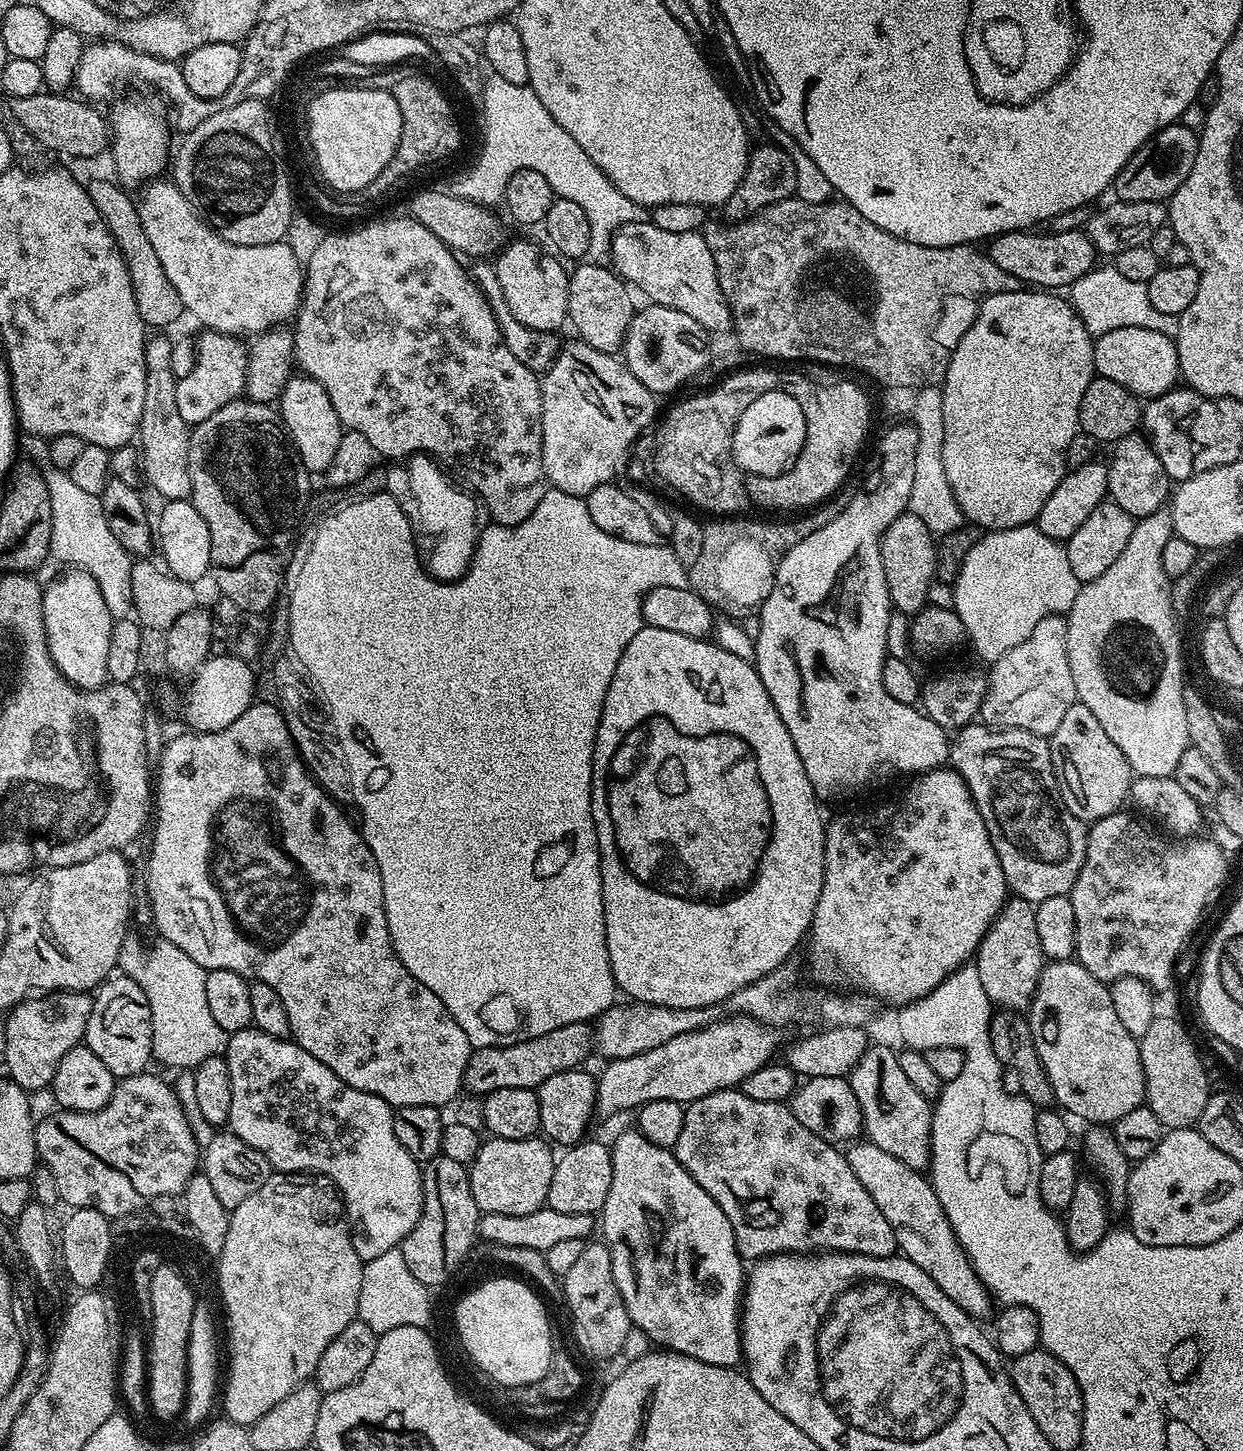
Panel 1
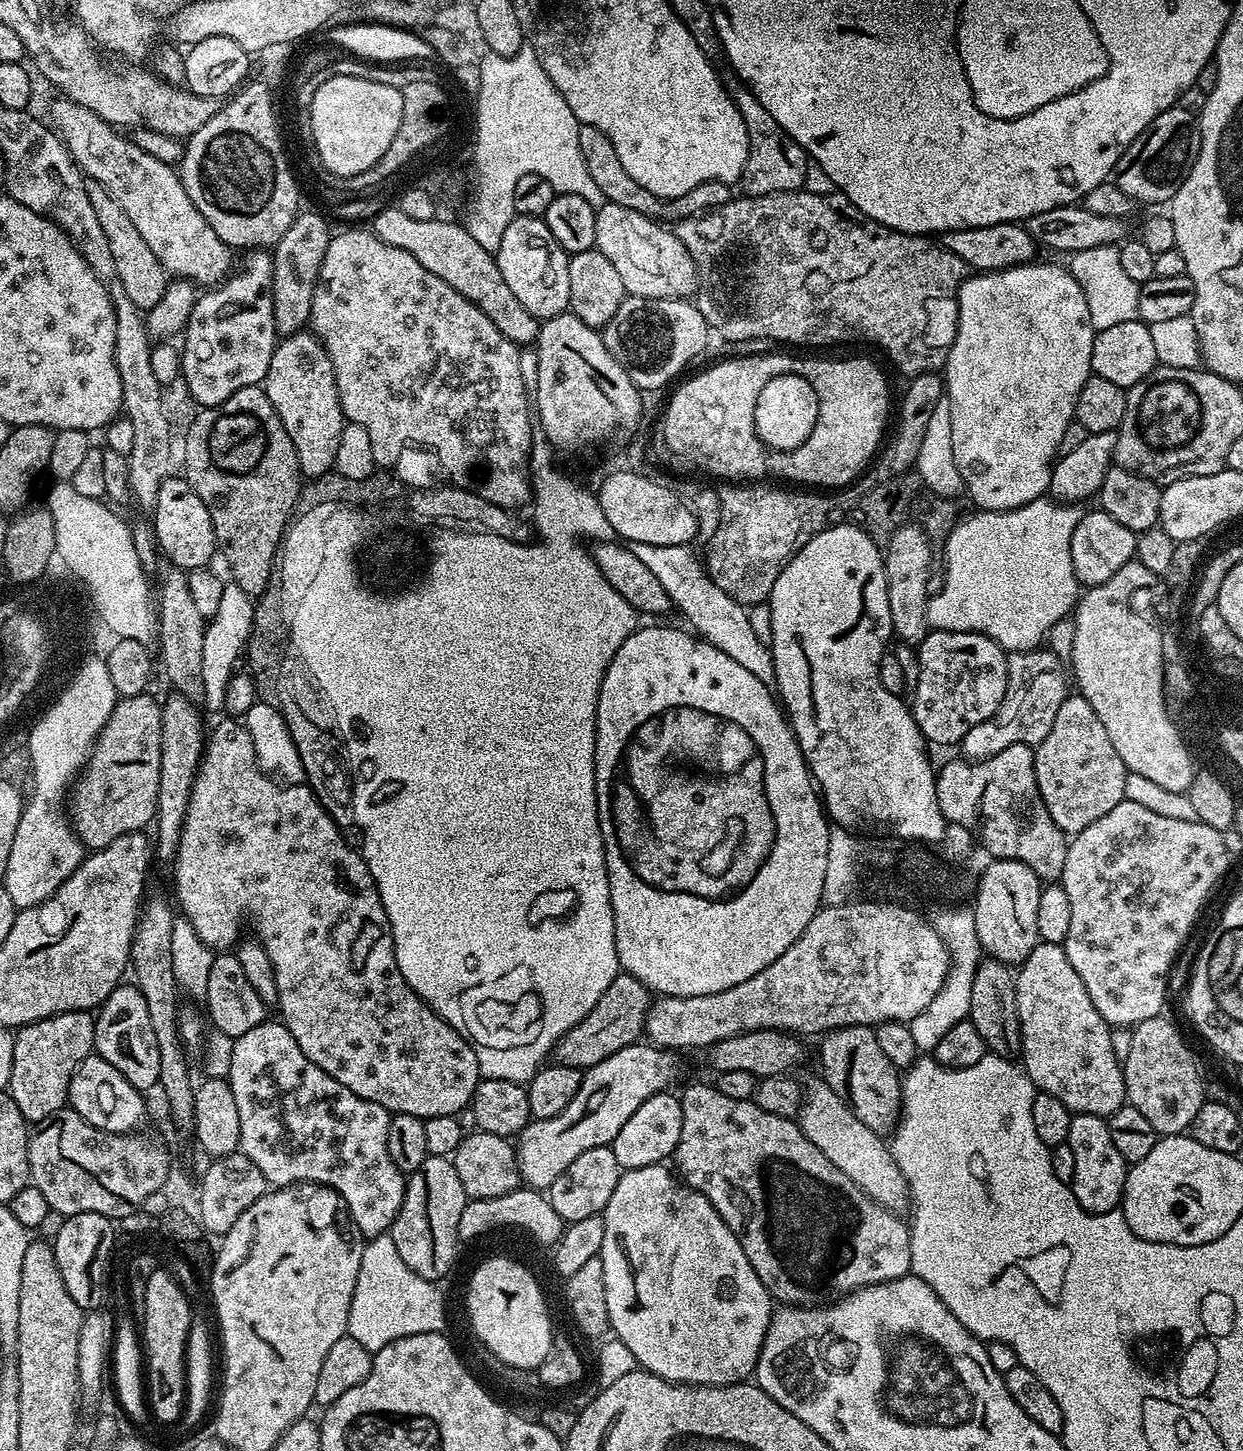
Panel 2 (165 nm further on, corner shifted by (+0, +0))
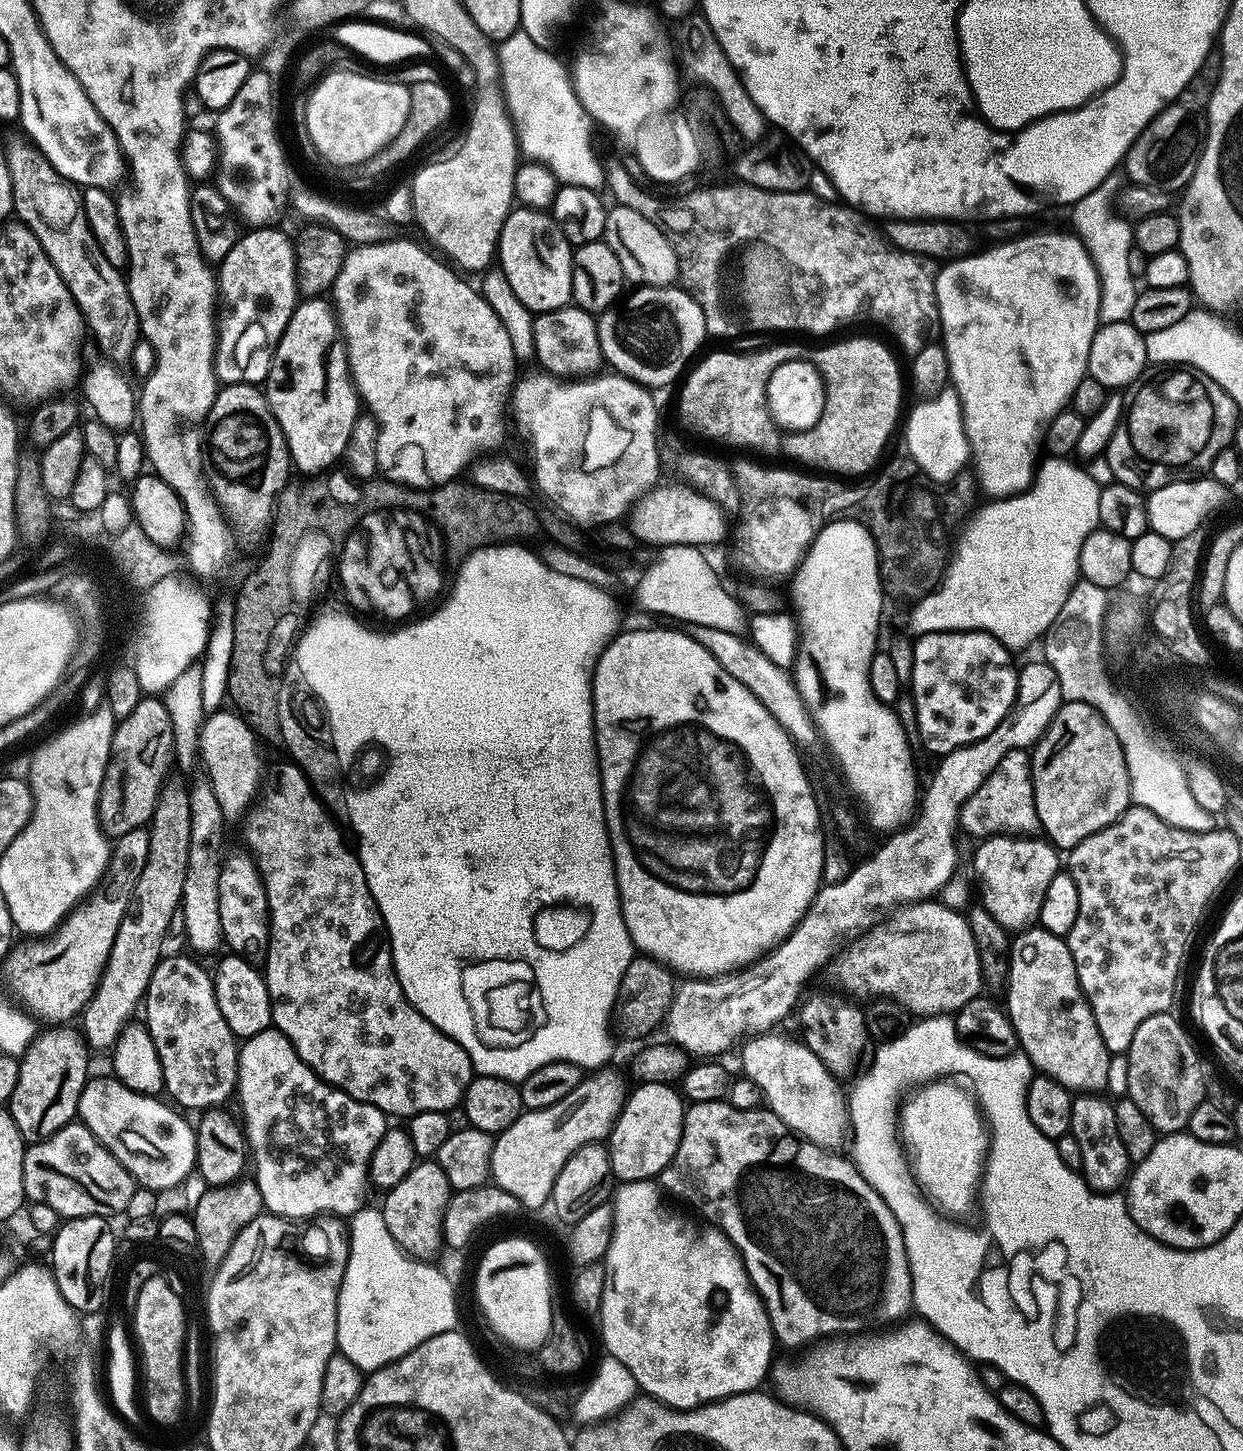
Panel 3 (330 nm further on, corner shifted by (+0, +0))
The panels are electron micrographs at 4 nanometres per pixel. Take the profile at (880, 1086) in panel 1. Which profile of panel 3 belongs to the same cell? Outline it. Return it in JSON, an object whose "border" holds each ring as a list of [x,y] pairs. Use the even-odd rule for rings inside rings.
{"border":[[[820,996],[806,1000],[798,1008],[800,1028],[804,1031],[803,1043],[807,1044],[814,1054],[818,1054],[818,1058],[833,1076],[845,1078],[844,1076],[850,1075],[859,1066],[860,1059],[864,1056],[864,1047],[870,1044],[863,1011],[852,1004],[839,1004],[836,1000],[823,1000]]]}

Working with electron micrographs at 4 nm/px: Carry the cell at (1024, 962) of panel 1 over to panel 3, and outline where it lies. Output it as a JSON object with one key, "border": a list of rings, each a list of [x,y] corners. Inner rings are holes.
{"border":[[[990,836],[979,841],[976,848],[976,876],[980,879],[979,903],[1002,926],[1005,932],[1015,934],[1033,927],[1040,919],[1042,898],[1046,898],[1046,886],[1061,871],[1062,856],[1047,839],[1023,838],[1020,836]]]}

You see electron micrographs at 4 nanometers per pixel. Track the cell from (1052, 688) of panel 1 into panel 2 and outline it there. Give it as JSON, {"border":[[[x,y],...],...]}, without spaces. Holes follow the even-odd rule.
{"border":[[[1040,651],[1014,652],[1008,656],[1008,689],[1004,701],[1000,703],[1000,709],[993,716],[986,722],[974,726],[974,730],[970,730],[970,734],[964,736],[962,749],[964,748],[963,755],[967,759],[973,762],[988,760],[994,754],[1006,750],[1006,746],[1015,744],[1039,746],[1046,738],[1046,734],[1050,734],[1050,726],[1054,726],[1054,714],[1058,714],[1058,706],[1062,706],[1064,699],[1070,695],[1070,680],[1066,675],[1066,664],[1063,659],[1057,657],[1052,651]]]}

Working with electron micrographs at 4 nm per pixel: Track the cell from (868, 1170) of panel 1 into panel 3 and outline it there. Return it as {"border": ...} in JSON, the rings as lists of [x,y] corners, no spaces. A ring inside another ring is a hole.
{"border":[[[761,1034],[743,1041],[744,1049],[740,1052],[740,1064],[744,1067],[743,1075],[747,1079],[753,1080],[760,1087],[760,1095],[763,1103],[791,1132],[804,1140],[814,1142],[819,1148],[829,1150],[839,1149],[839,1144],[845,1143],[850,1132],[850,1121],[848,1118],[848,1102],[846,1092],[840,1089],[841,1081],[832,1075],[832,1072],[808,1048],[807,1044],[799,1039],[787,1040],[784,1036],[777,1034]]]}

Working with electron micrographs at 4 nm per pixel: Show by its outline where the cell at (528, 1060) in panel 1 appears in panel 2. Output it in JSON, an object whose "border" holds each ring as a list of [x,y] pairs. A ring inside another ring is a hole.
{"border":[[[621,971],[614,982],[610,982],[606,994],[598,998],[594,1010],[556,1041],[555,1063],[587,1070],[610,1058],[610,1054],[618,1054],[618,1050],[637,1043],[644,1032],[644,1017],[653,999],[653,993],[641,980]]]}

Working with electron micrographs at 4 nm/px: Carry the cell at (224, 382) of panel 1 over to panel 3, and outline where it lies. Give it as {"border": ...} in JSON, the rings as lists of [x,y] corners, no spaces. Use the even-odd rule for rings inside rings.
{"border":[[[256,226],[245,236],[241,235],[236,241],[236,245],[226,254],[226,258],[218,266],[218,323],[216,325],[216,378],[221,385],[229,384],[254,384],[263,385],[268,378],[268,371],[274,358],[274,350],[290,322],[292,312],[298,303],[298,289],[296,287],[296,249],[293,237],[287,236],[284,232],[279,232],[276,226]]]}

